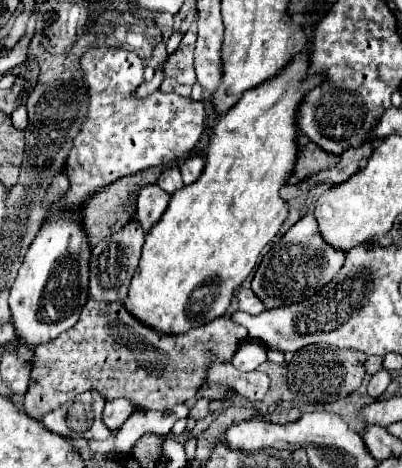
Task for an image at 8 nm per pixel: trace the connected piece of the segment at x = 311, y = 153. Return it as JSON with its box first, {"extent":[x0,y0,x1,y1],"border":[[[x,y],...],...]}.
{"extent":[288,133,338,183],"border":[[[298,133],[296,141],[298,141],[298,157],[296,157],[292,175],[288,177],[290,183],[298,183],[298,181],[310,177],[312,173],[316,173],[328,165],[334,165],[338,161],[338,157],[330,157],[328,153],[322,153],[322,149],[318,149],[318,145],[314,145],[302,133]]]}

